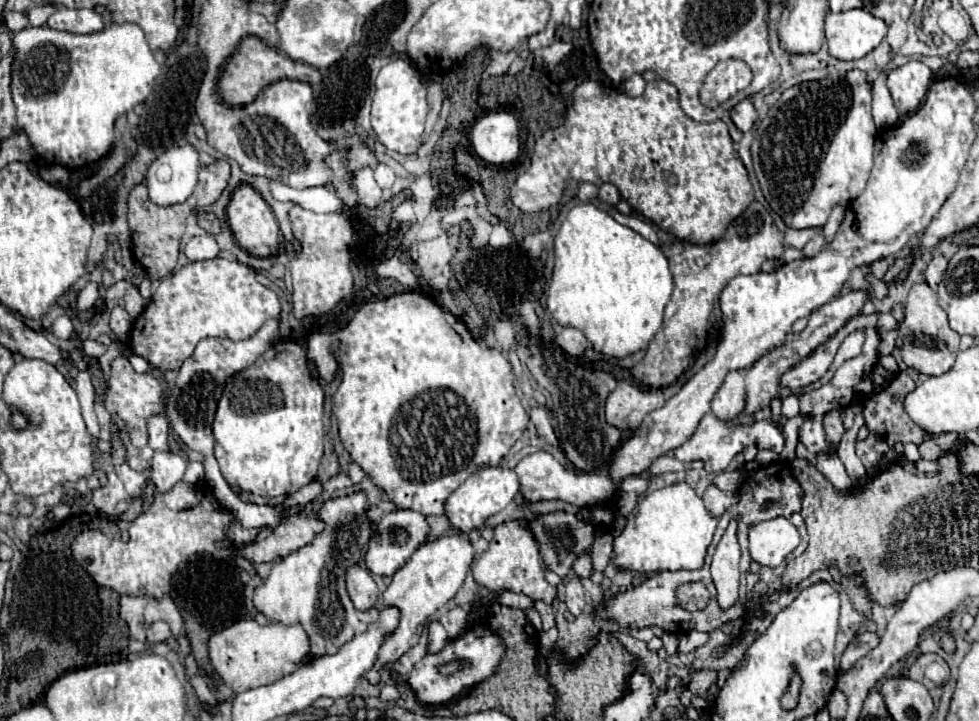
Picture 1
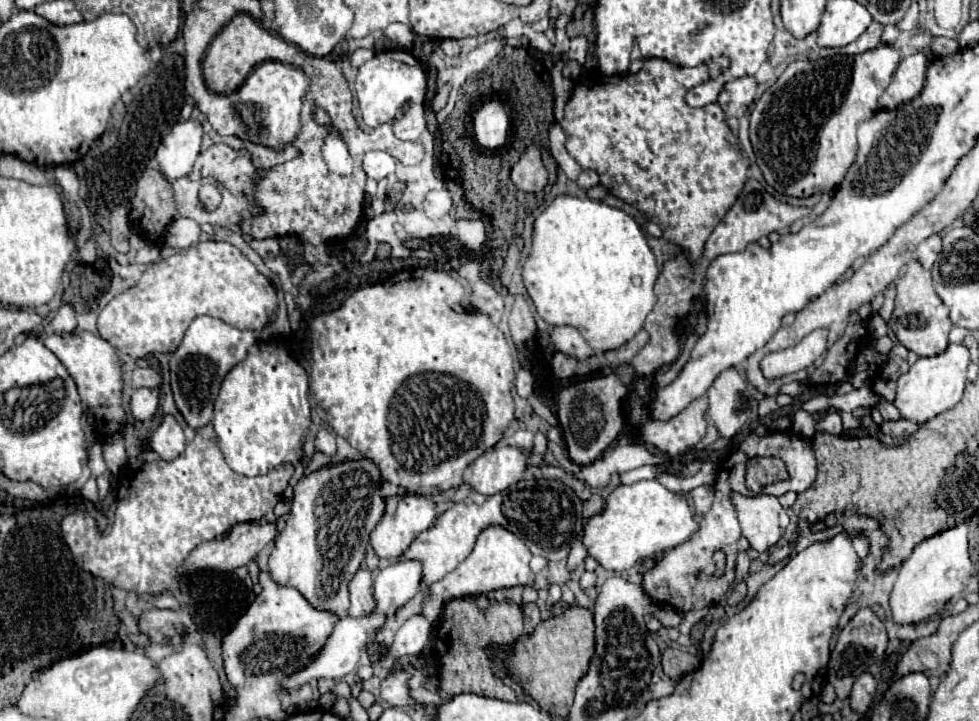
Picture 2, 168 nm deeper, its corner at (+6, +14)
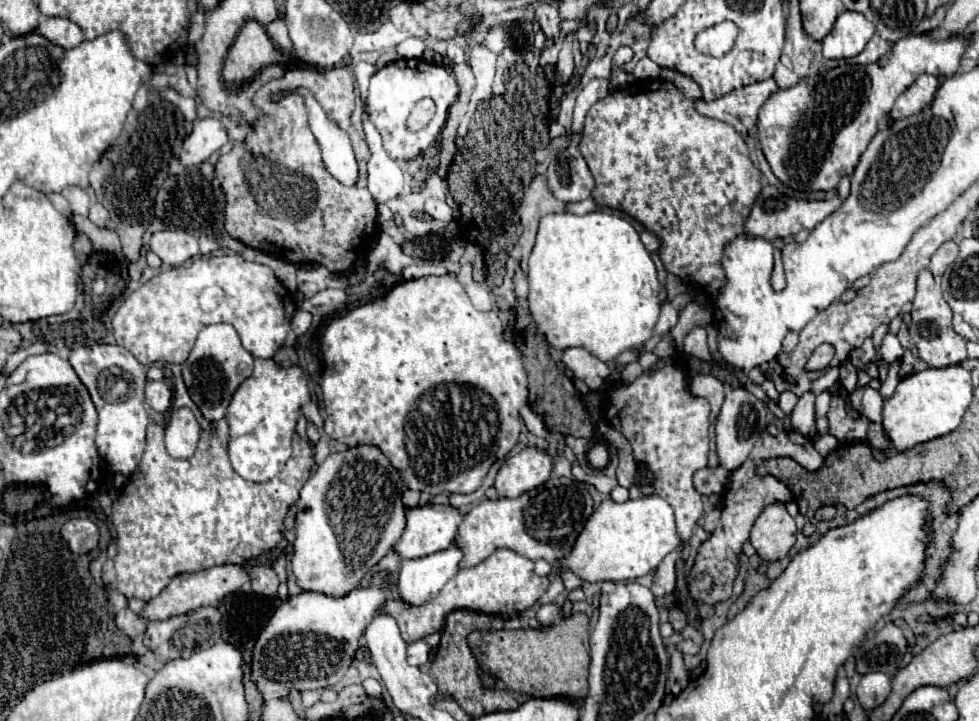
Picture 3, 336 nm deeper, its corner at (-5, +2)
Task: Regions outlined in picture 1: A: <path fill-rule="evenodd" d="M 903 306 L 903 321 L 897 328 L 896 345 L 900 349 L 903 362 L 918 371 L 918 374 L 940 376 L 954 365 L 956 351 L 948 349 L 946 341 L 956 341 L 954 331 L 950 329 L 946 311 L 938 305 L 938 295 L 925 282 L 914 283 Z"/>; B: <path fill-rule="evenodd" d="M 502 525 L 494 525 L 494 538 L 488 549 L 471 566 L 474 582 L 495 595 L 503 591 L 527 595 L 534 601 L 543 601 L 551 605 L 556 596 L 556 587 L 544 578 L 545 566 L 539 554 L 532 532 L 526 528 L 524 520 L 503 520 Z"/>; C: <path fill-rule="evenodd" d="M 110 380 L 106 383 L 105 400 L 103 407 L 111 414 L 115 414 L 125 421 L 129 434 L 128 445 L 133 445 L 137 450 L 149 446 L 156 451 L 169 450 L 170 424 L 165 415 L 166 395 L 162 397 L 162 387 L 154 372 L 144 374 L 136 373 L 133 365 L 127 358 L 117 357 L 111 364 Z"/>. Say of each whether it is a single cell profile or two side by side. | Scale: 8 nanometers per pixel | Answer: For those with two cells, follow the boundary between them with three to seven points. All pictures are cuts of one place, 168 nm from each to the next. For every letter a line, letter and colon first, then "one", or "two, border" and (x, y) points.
A: one
B: one
C: two, border (163, 413), (155, 411), (146, 419), (147, 444)

